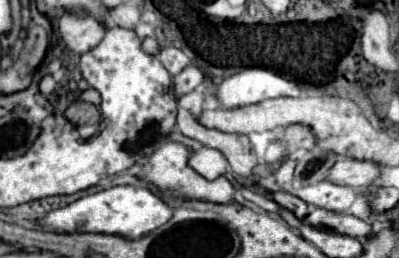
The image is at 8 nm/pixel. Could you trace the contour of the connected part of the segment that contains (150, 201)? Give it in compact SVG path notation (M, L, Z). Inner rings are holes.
M121 185L111 187L93 195L85 195L79 201L55 209L45 215L43 223L55 227L59 233L109 233L109 235L121 235L127 239L139 239L141 235L165 225L173 217L173 207L159 199L155 193L151 193L147 187L133 187L133 185Z

